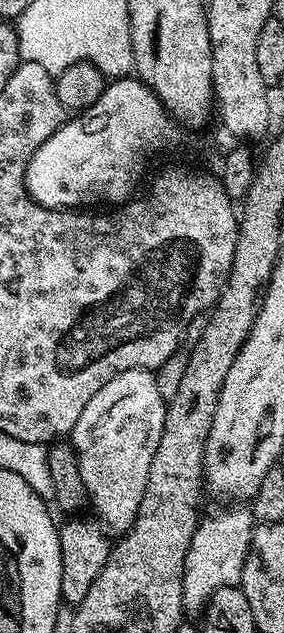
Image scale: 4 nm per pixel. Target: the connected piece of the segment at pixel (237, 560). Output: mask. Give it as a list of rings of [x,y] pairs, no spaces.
[[[229,504],[226,510],[217,510],[200,519],[195,536],[191,536],[191,548],[187,548],[187,560],[183,568],[183,608],[185,614],[200,615],[209,598],[219,588],[241,585],[243,564],[249,555],[255,523],[253,511],[245,504]]]

